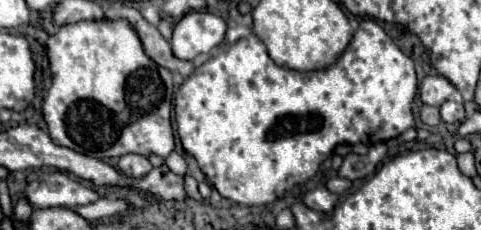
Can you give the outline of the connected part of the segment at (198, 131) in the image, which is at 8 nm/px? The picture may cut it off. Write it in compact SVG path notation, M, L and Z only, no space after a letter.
M363 20L341 58L333 66L313 72L277 66L255 34L241 38L227 52L199 66L183 82L175 94L175 120L185 152L195 156L199 168L219 194L243 206L261 206L279 200L293 186L313 178L335 146L357 142L371 146L377 142L377 132L379 142L387 142L413 128L411 104L415 92L413 60L393 44L377 22Z

